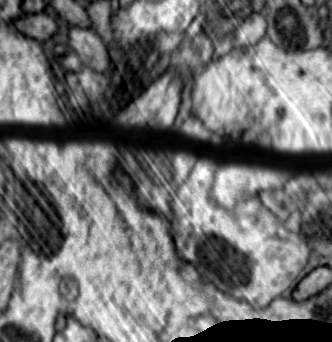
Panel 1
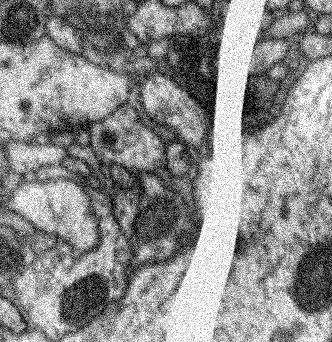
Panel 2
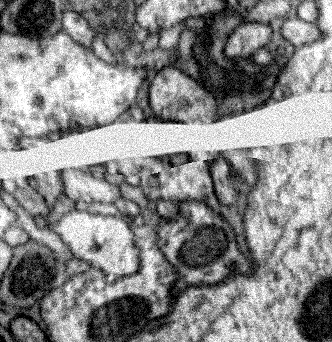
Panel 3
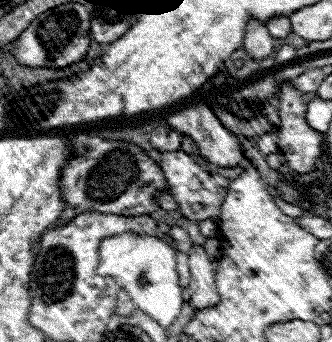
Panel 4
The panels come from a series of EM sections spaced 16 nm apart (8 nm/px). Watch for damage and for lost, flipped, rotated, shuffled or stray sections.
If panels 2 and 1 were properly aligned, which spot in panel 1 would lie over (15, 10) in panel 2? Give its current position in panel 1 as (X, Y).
(295, 16)

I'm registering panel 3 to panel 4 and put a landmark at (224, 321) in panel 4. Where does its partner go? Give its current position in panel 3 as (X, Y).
(2, 138)

